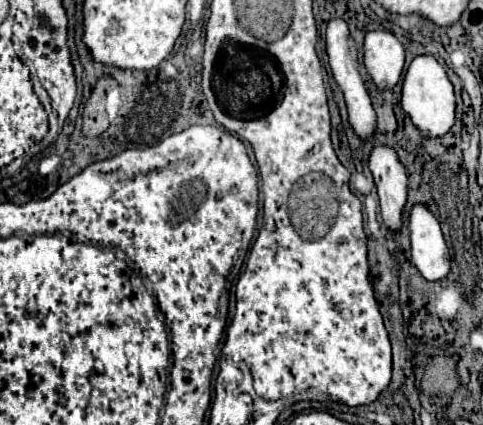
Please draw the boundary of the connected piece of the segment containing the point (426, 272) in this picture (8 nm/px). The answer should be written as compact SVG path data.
M413 205L409 211L411 255L413 265L427 281L441 281L451 267L449 249L445 245L441 225L425 205Z

